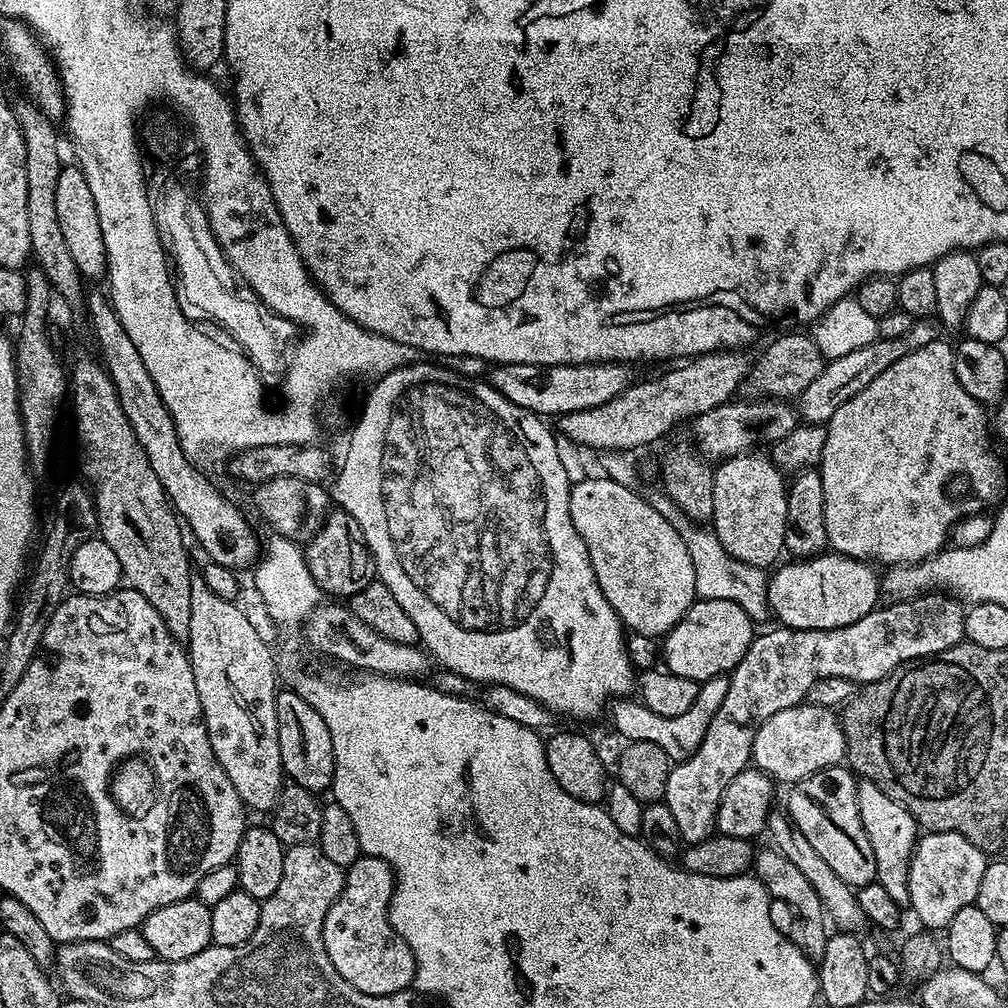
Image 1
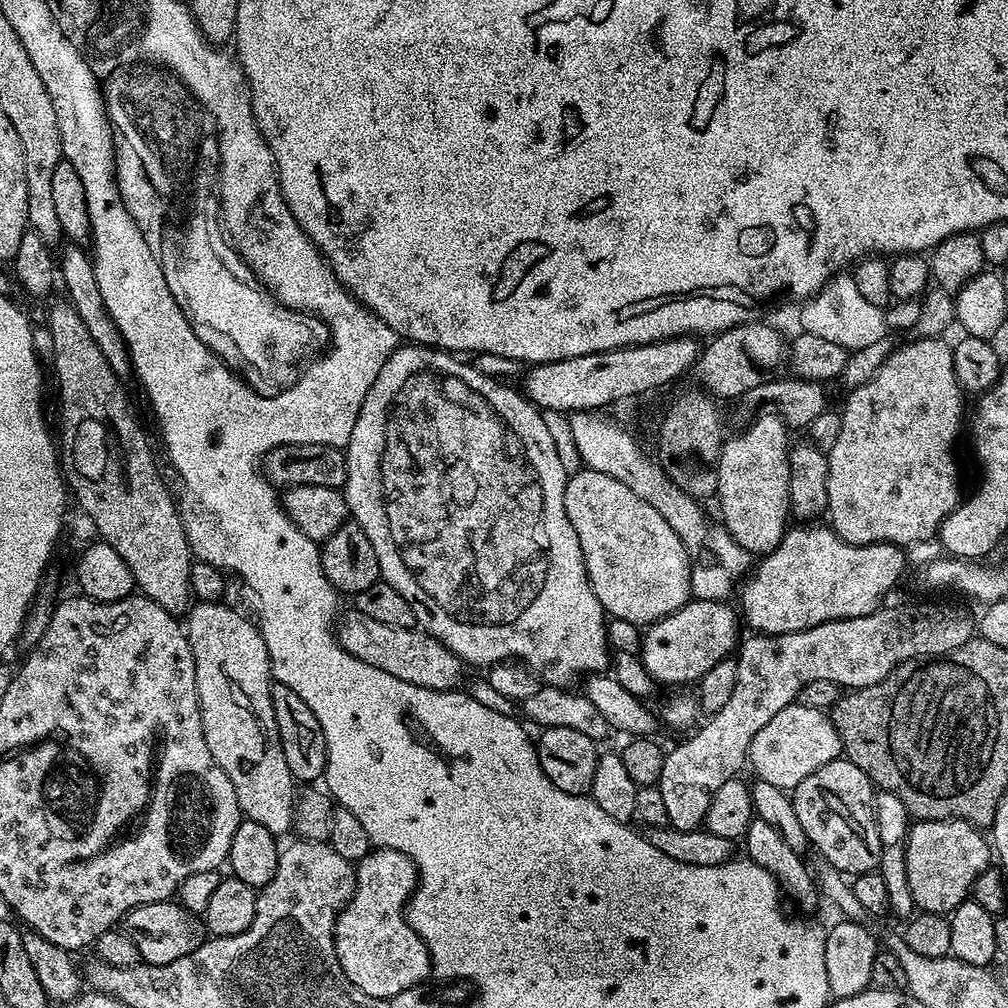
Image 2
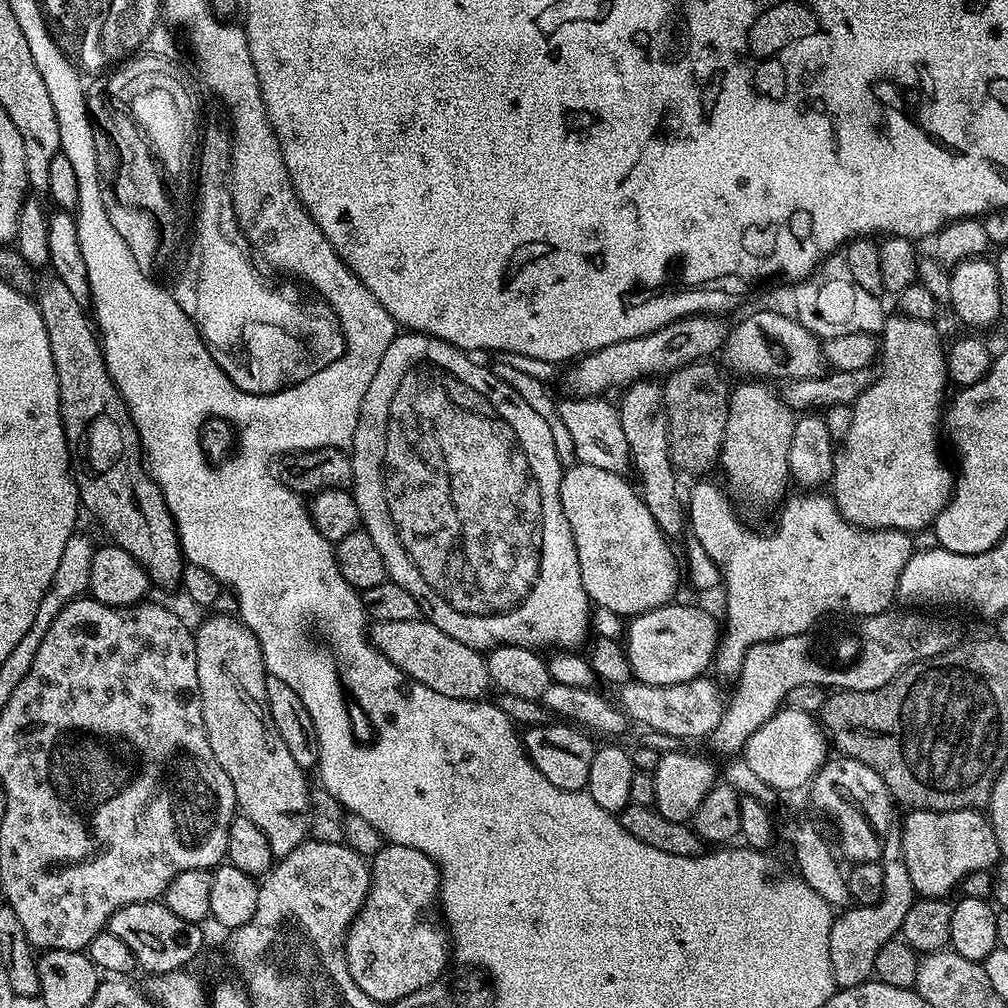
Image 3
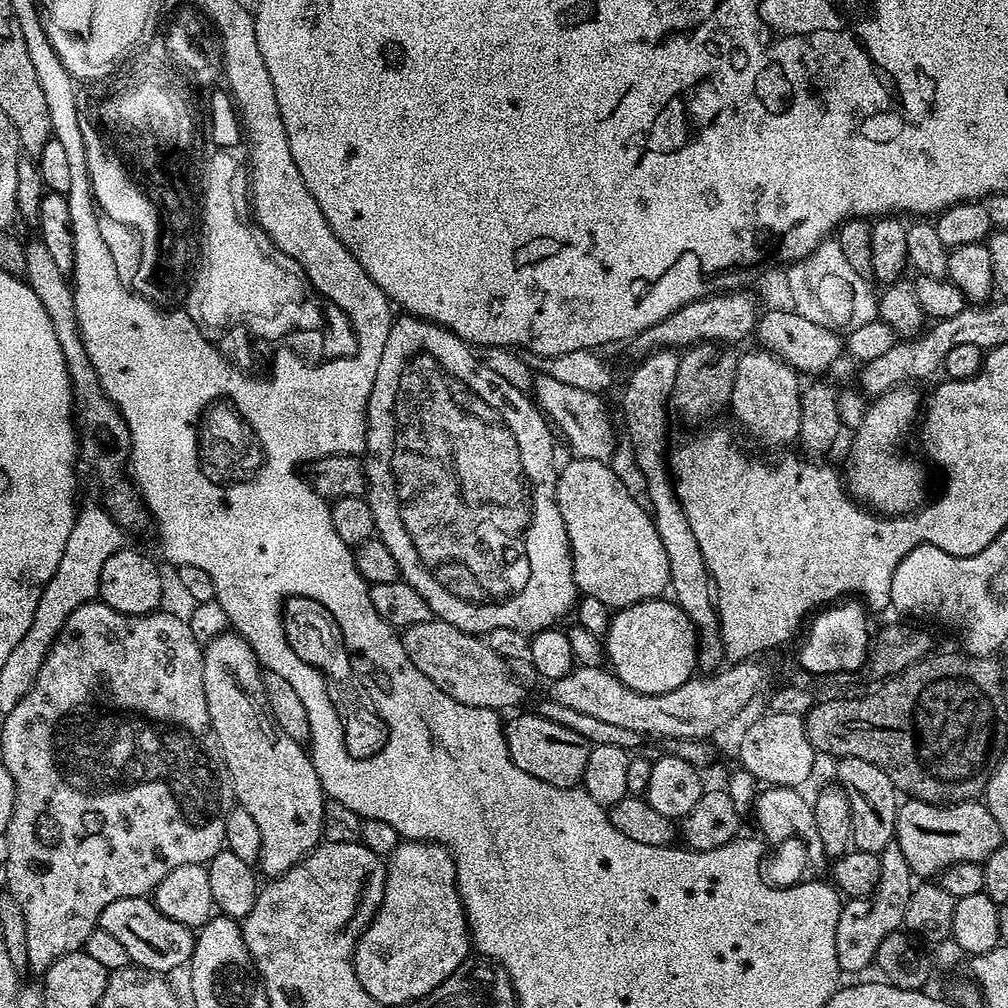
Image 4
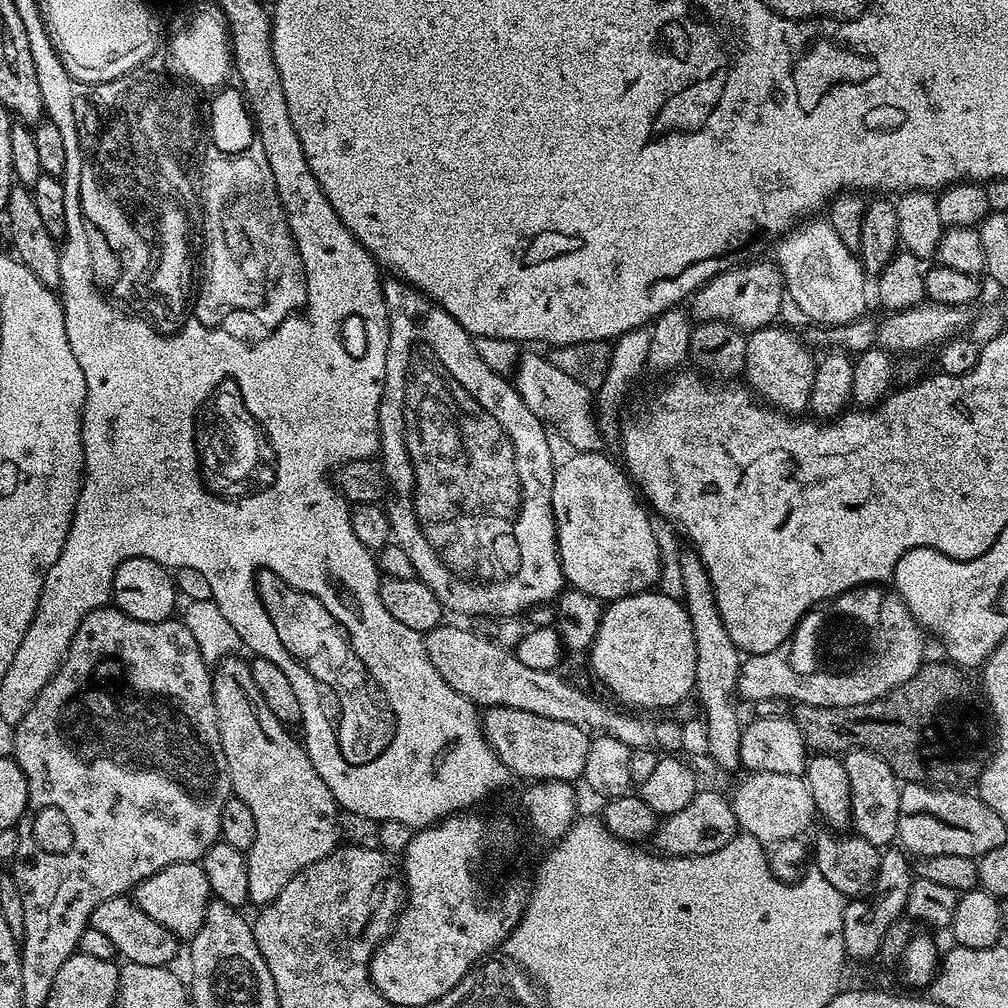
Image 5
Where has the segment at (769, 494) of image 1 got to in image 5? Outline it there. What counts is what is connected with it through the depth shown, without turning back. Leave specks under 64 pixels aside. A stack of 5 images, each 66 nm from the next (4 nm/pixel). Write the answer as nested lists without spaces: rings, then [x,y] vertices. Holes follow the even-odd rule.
[[[780,327],[759,328],[748,336],[742,376],[763,403],[782,412],[800,414],[808,408],[818,360],[794,333]]]

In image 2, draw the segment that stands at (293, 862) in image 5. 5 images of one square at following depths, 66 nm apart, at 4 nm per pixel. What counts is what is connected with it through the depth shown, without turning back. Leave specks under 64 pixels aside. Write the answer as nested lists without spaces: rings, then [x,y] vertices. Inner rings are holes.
[[[200,602],[187,613],[186,631],[194,654],[196,693],[200,703],[202,730],[214,762],[226,770],[234,786],[241,813],[254,822],[262,822],[277,838],[283,832],[291,833],[294,811],[294,781],[290,766],[286,766],[286,754],[282,754],[282,742],[274,718],[272,686],[274,683],[274,656],[264,635],[255,623],[252,624],[240,612],[227,608],[224,602]]]

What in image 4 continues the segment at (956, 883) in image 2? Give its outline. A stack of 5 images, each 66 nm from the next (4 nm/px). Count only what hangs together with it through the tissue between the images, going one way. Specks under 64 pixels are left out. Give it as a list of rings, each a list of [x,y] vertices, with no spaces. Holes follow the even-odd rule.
[[[908,798],[896,810],[894,843],[902,846],[902,854],[906,854],[906,862],[910,862],[910,870],[913,877],[916,878],[935,877],[944,869],[962,862],[983,864],[984,861],[990,858],[990,854],[994,854],[994,850],[1002,847],[1005,840],[1006,838],[998,826],[994,814],[990,814],[988,805],[984,802],[964,800],[960,804],[931,804],[930,802]]]

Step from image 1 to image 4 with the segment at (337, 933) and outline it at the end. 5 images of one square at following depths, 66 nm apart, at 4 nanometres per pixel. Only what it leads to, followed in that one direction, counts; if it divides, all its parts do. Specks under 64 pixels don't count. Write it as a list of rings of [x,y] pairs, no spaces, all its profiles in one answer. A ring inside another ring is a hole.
[[[404,840],[386,857],[386,867],[388,873],[380,909],[360,936],[352,961],[358,982],[370,998],[386,1006],[408,1006],[442,986],[442,982],[469,959],[468,917],[464,915],[460,891],[456,889],[456,864],[443,844],[433,844],[431,840]]]

